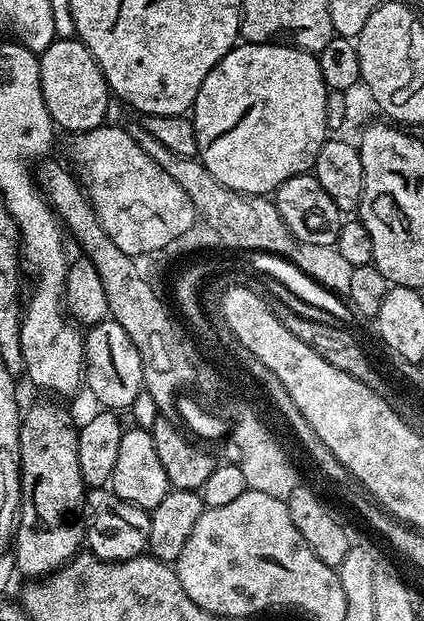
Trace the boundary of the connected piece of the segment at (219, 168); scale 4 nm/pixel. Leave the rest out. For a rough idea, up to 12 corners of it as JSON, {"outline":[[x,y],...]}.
{"outline":[[235,45],[192,107],[198,161],[236,193],[315,169],[311,51]]}

